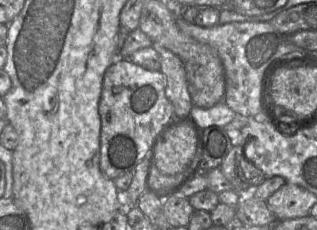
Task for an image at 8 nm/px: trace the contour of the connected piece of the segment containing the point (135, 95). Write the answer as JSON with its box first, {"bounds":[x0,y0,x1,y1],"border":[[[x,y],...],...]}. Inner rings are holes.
{"bounds":[98,56,175,180],"border":[[[120,56],[104,73],[98,112],[101,120],[100,170],[112,180],[133,172],[150,152],[162,127],[175,119],[173,104],[165,95],[164,74],[147,70]]]}

